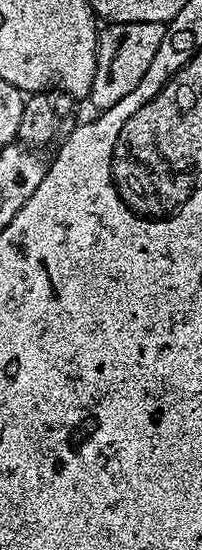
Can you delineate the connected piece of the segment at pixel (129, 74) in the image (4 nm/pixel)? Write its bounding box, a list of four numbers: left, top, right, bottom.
[87,22,166,111]

